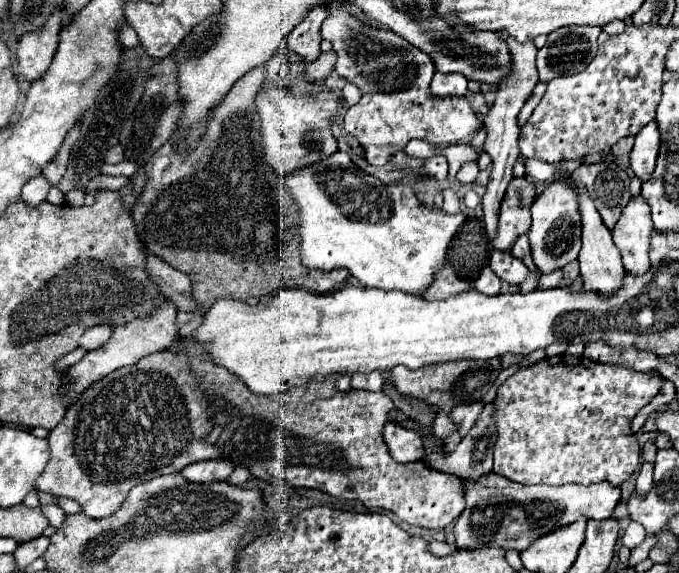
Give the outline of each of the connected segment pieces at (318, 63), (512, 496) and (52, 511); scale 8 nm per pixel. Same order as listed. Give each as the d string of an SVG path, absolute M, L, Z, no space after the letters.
M335 51L321 53L315 61L303 63L303 75L311 83L323 83L323 79L329 75L329 71L335 67Z
M489 473L483 475L479 481L465 481L465 495L467 505L465 511L459 515L455 523L455 543L457 549L479 549L479 547L501 547L501 549L515 549L523 551L529 547L529 543L553 529L559 529L561 525L573 523L579 515L587 519L609 519L615 505L621 499L621 487L611 487L607 483L593 483L589 487L567 483L559 487L549 485L519 485L503 475Z
M43 505L41 509L43 509L43 513L45 513L47 519L49 519L49 523L51 523L55 529L59 529L59 527L63 525L63 519L65 519L67 515L65 515L65 511L63 511L59 505Z

